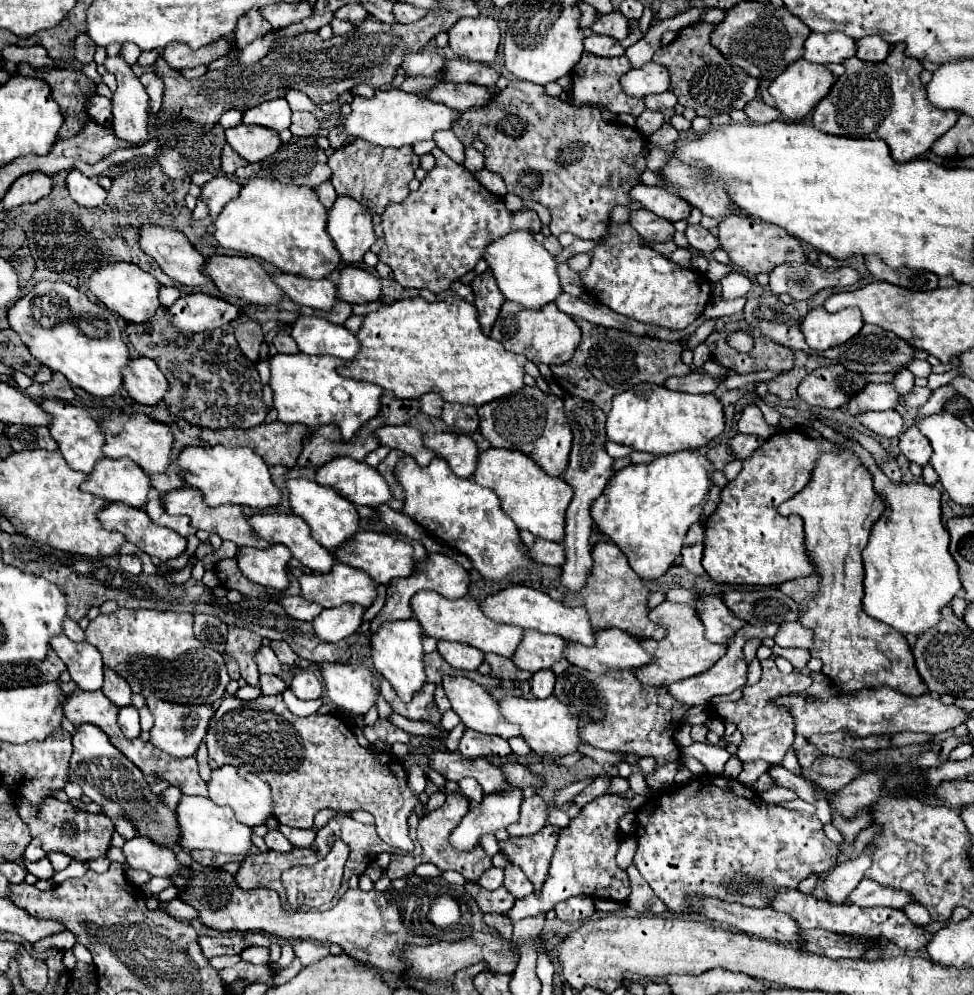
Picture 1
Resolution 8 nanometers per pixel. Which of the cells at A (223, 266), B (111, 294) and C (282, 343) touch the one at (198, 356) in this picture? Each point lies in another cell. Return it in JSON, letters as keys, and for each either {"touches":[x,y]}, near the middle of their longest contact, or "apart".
{"A":"apart","B":{"touches":[146,321]},"C":"apart"}

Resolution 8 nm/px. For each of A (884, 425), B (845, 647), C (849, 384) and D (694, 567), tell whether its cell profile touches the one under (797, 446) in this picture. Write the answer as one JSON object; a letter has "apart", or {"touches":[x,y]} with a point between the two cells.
{"A":"apart","B":{"touches":[800,516]},"C":"apart","D":{"touches":[702,558]}}

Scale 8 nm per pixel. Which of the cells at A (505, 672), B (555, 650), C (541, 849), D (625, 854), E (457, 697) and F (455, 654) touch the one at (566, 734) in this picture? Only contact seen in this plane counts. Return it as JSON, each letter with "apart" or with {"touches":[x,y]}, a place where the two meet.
{"A":"apart","B":"apart","C":"apart","D":"apart","E":{"touches":[508,720]},"F":"apart"}

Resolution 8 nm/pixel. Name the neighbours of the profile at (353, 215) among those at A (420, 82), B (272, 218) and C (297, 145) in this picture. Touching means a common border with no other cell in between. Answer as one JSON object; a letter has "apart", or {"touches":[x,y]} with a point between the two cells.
{"A":"apart","B":{"touches":[331,238]},"C":"apart"}

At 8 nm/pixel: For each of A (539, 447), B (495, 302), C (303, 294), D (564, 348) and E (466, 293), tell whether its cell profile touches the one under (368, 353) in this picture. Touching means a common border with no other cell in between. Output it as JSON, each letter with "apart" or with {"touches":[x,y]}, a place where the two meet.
{"A":{"touches":[502,397]},"B":{"touches":[478,320]},"C":"apart","D":{"touches":[507,349]},"E":{"touches":[462,298]}}

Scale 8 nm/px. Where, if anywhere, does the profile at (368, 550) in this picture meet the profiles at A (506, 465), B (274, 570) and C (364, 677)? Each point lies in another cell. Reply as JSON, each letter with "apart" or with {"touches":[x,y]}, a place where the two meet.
{"A":"apart","B":"apart","C":"apart"}

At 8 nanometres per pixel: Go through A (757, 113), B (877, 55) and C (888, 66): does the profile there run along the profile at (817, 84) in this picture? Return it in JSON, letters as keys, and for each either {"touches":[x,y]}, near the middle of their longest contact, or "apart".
{"A":{"touches":[779,111]},"B":"apart","C":{"touches":[825,95]}}

